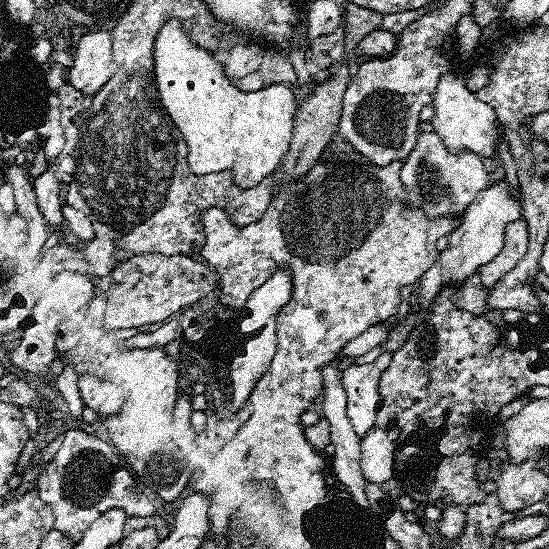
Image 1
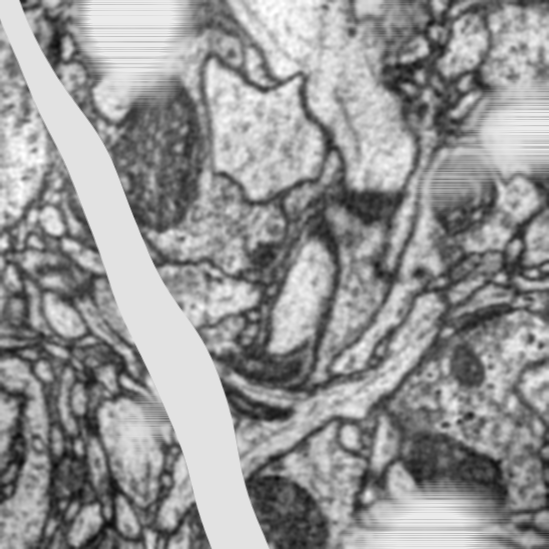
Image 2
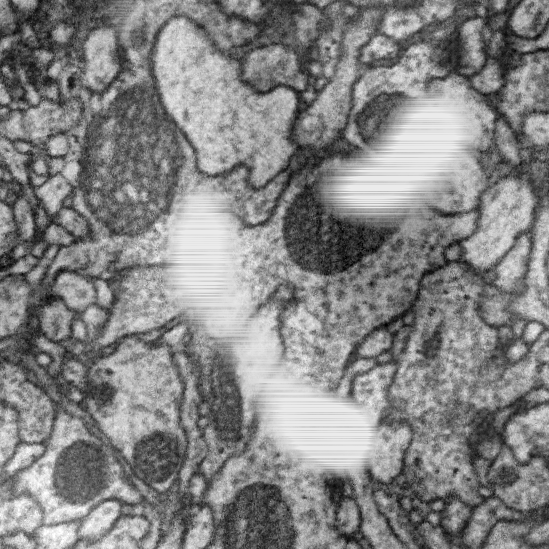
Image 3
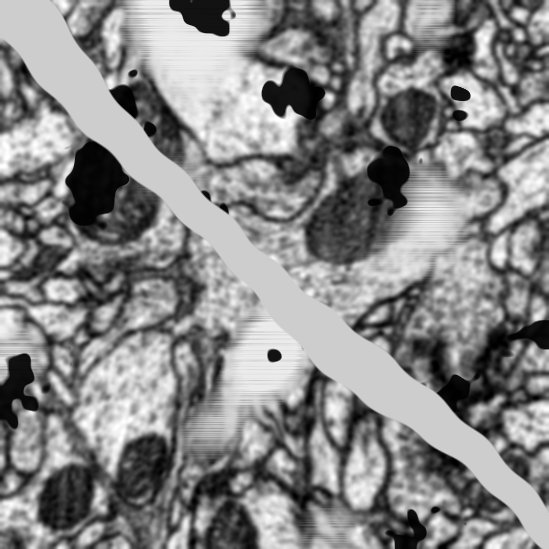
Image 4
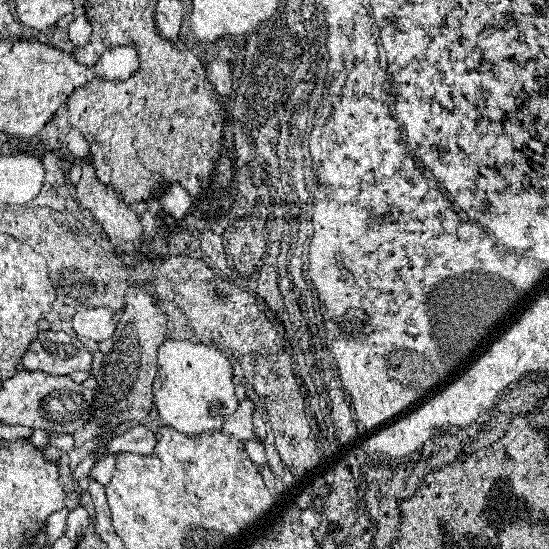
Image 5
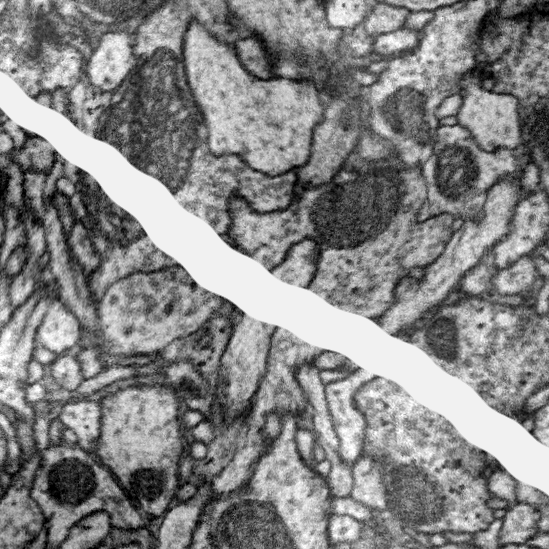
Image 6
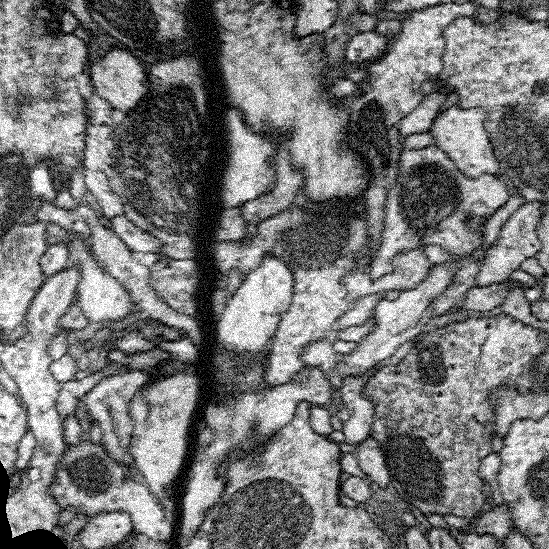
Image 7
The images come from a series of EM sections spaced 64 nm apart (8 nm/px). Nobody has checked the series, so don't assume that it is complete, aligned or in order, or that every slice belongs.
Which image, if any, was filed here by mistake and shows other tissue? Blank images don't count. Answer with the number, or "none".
5

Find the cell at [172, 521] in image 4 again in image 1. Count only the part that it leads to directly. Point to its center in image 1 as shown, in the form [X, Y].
[204, 484]

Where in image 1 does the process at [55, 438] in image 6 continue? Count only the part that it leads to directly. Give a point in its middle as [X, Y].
[67, 381]

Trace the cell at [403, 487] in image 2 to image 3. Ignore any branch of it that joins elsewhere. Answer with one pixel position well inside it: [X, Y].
[385, 449]

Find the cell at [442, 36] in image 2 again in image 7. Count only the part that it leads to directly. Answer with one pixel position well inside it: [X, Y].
[390, 28]

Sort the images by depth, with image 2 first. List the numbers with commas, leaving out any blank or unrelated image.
2, 7, 6, 1, 3, 4

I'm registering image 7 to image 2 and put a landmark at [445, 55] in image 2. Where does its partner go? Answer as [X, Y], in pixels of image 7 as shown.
[398, 58]

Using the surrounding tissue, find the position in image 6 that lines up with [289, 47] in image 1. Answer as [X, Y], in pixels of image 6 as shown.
[309, 37]

